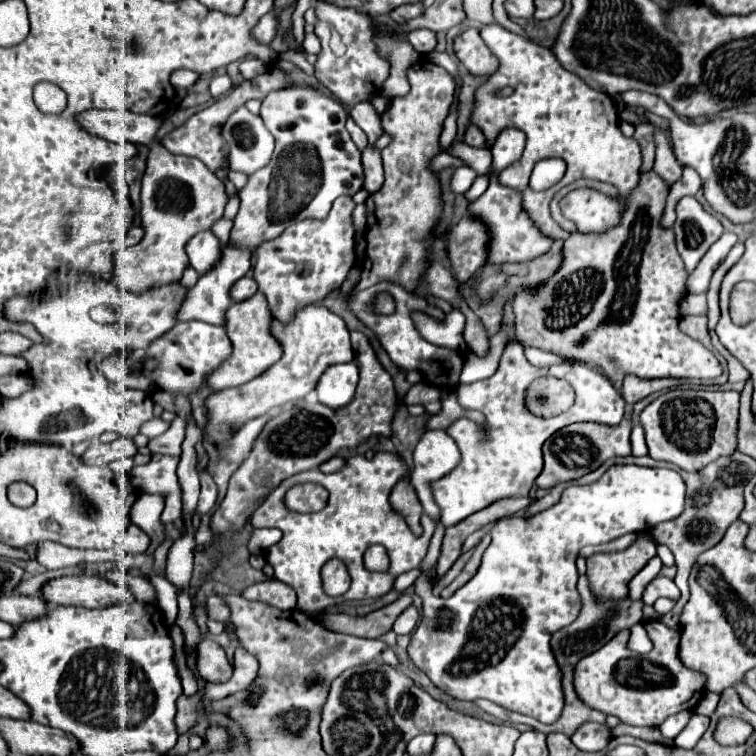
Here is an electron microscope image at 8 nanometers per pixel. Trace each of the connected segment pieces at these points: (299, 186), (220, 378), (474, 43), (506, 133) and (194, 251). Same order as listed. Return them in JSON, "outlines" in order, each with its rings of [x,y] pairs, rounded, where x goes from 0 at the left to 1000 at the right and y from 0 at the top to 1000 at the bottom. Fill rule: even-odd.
{"outlines":[[[[389,112],[389,115],[354,123],[352,131],[347,134],[344,155],[349,157],[349,165],[354,168],[354,173],[365,181],[362,208],[357,218],[339,226],[328,237],[328,245],[317,253],[320,269],[304,308],[304,324],[312,329],[328,329],[328,332],[336,332],[349,319],[368,313],[386,295],[394,295],[399,290],[431,290],[439,269],[447,261],[474,255],[481,242],[481,221],[476,213],[476,200],[455,168],[460,149],[442,131],[426,126],[415,115]]],[[[339,388],[325,398],[310,401],[302,409],[299,417],[299,438],[302,446],[310,456],[310,467],[302,478],[296,478],[296,483],[291,483],[291,488],[286,488],[278,501],[275,509],[286,517],[291,515],[302,515],[302,512],[315,512],[323,509],[328,504],[333,504],[336,499],[347,496],[354,485],[360,485],[370,472],[373,472],[373,459],[368,454],[368,448],[357,440],[357,427],[360,427],[360,414],[354,409],[354,398],[349,388]]],[[[630,36],[616,38],[601,52],[601,70],[608,86],[627,102],[648,102],[659,94],[659,78],[638,54]]],[[[667,171],[653,192],[651,192],[651,205],[653,205],[653,224],[664,226],[672,218],[677,218],[680,213],[685,213],[690,208],[696,192],[696,179],[688,171]]],[[[280,306],[262,308],[246,324],[246,332],[249,332],[249,340],[251,340],[251,351],[265,364],[270,364],[270,361],[275,361],[278,356],[286,353],[291,337],[294,337],[294,321],[283,313]]]]}

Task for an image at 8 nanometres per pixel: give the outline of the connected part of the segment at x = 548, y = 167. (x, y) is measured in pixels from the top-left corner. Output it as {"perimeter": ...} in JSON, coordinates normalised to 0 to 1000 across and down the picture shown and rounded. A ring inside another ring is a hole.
{"perimeter":[[[720,210],[714,216],[709,216],[701,238],[700,247],[706,253],[722,253],[730,245],[735,245],[749,229],[749,216],[746,210]]]}

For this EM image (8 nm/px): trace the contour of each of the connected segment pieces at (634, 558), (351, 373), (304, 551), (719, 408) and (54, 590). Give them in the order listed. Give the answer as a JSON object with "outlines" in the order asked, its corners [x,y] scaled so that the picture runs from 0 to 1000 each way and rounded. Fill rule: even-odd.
{"outlines":[[[[844,705],[841,716],[825,729],[788,731],[778,737],[778,766],[783,782],[796,792],[831,787],[833,766],[868,734],[868,716],[860,705]]],[[[471,480],[442,483],[423,499],[423,509],[418,512],[421,530],[437,541],[450,541],[466,530],[474,509],[474,485]]],[[[497,599],[492,610],[481,604],[468,604],[458,612],[458,618],[452,618],[452,623],[444,623],[437,628],[415,620],[415,623],[402,623],[376,634],[336,676],[331,687],[333,697],[365,697],[376,705],[373,716],[357,724],[352,742],[362,750],[362,763],[392,782],[397,808],[423,811],[455,795],[505,790],[521,776],[521,769],[529,758],[537,758],[556,747],[556,742],[563,734],[577,692],[566,681],[561,681],[561,705],[550,710],[534,685],[519,673],[513,663],[516,649],[524,642],[524,634],[537,628],[540,628],[537,612],[519,599]],[[394,639],[421,639],[431,644],[437,649],[434,668],[421,679],[399,681],[399,679],[381,676],[373,663],[376,652],[381,644]],[[497,718],[513,726],[516,750],[508,758],[489,758],[481,750],[481,739],[479,739],[481,729]],[[439,737],[452,739],[466,763],[466,776],[452,790],[434,790],[426,779],[423,753]]],[[[889,515],[862,530],[847,549],[854,570],[860,604],[876,607],[902,620],[921,626],[950,604],[974,597],[976,567],[976,517],[929,517],[929,515]]],[[[93,761],[58,774],[56,790],[69,800],[101,803],[143,803],[151,798],[175,798],[177,787],[169,776],[156,776],[138,763]]]]}

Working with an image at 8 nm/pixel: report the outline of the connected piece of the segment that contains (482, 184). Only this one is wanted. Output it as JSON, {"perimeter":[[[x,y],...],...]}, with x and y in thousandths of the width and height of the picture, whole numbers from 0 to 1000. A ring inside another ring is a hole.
{"perimeter":[[[635,231],[630,239],[627,239],[627,245],[622,247],[622,253],[616,253],[616,261],[622,263],[622,266],[630,266],[643,250],[646,250],[646,234],[643,231]]]}

